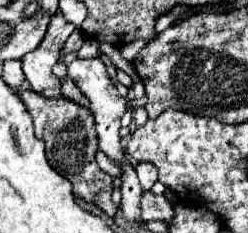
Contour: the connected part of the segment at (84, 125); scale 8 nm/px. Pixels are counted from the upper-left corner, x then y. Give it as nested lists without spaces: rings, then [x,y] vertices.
[[[16,89],[16,95],[26,103],[28,113],[34,119],[34,127],[36,127],[36,137],[42,139],[46,143],[46,157],[50,161],[50,165],[64,175],[66,179],[70,179],[72,187],[74,187],[74,195],[98,205],[108,217],[114,217],[118,211],[118,205],[112,203],[110,195],[112,195],[112,177],[104,171],[100,171],[98,163],[96,163],[96,151],[98,151],[98,135],[94,129],[94,119],[92,113],[78,105],[72,103],[66,97],[40,97],[30,89]]]

